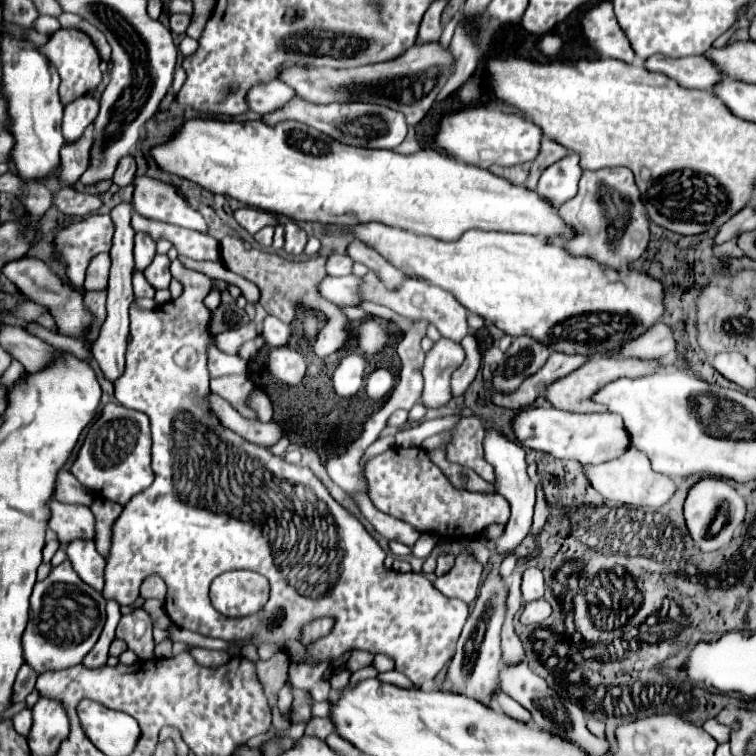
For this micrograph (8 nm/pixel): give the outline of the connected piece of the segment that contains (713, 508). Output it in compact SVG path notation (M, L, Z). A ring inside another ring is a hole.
M702 477L688 489L688 495L686 495L686 501L684 501L684 521L686 521L686 527L690 531L690 537L694 539L694 543L702 551L718 551L718 549L726 547L732 539L732 533L742 525L744 515L746 515L744 499L724 479ZM722 503L728 503L728 509L726 509L724 521L718 523L718 509L720 509Z

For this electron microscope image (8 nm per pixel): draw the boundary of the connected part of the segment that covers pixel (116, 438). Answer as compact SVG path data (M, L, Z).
M106 405L86 435L86 441L72 465L76 479L94 491L98 497L126 505L130 497L144 491L154 481L150 467L150 421L144 413L126 409L122 405Z

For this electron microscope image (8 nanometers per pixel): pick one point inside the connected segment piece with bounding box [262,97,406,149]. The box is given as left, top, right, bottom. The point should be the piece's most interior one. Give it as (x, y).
(362, 124)

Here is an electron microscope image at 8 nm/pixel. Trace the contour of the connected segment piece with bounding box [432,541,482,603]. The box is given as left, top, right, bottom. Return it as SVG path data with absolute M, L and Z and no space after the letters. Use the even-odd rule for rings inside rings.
M462 541L462 555L456 557L456 565L454 569L432 581L432 585L446 597L458 597L464 603L472 603L478 593L480 593L480 585L482 585L482 565L476 563L476 559L468 553L468 545L466 541Z

